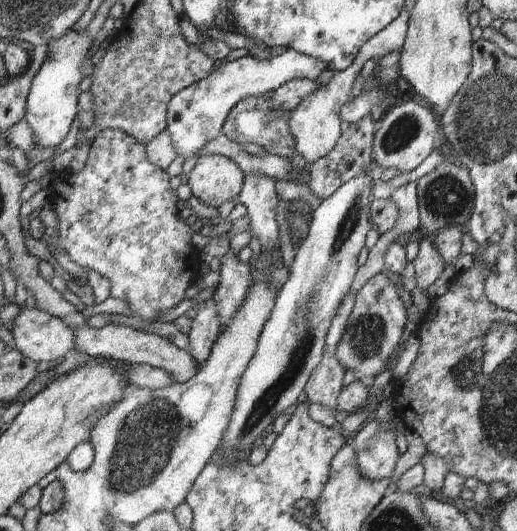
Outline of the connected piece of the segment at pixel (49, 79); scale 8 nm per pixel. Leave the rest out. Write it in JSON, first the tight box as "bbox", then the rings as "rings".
{"bbox":[23,30,93,149],"rings":[[[71,30],[49,44],[48,58],[31,82],[23,116],[37,145],[62,149],[70,143],[72,133],[77,126],[80,82],[85,77],[82,66],[91,58],[88,51],[92,42],[93,39],[88,36],[88,32]]]}

